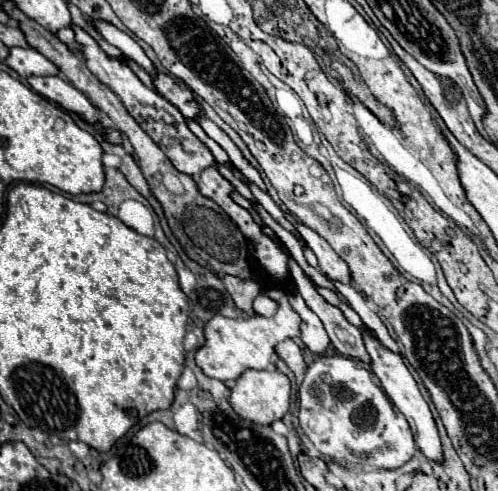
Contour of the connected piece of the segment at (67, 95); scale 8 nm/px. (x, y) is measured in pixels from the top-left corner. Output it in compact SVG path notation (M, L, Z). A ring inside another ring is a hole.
M28 76L26 80L38 94L56 102L68 112L80 114L86 122L92 124L100 120L98 110L90 104L90 100L80 90L76 90L70 82L66 82L62 76Z

